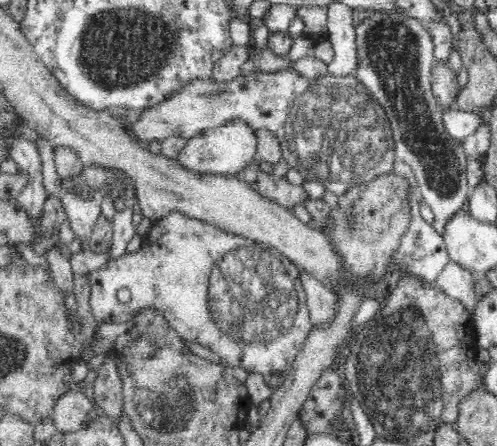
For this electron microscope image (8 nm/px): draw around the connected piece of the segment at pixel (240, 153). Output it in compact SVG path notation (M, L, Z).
M232 118L222 126L205 130L202 135L194 136L185 142L177 159L184 168L208 174L234 176L255 160L258 148L258 135L253 126L239 118Z

